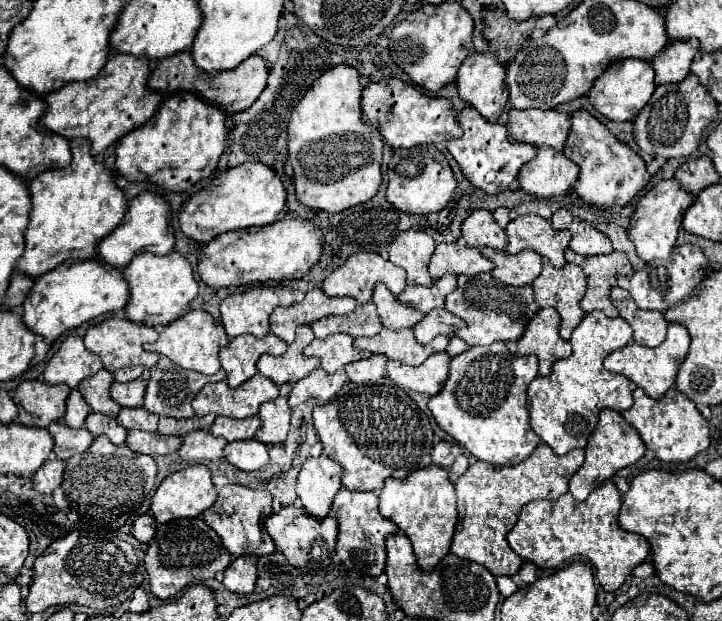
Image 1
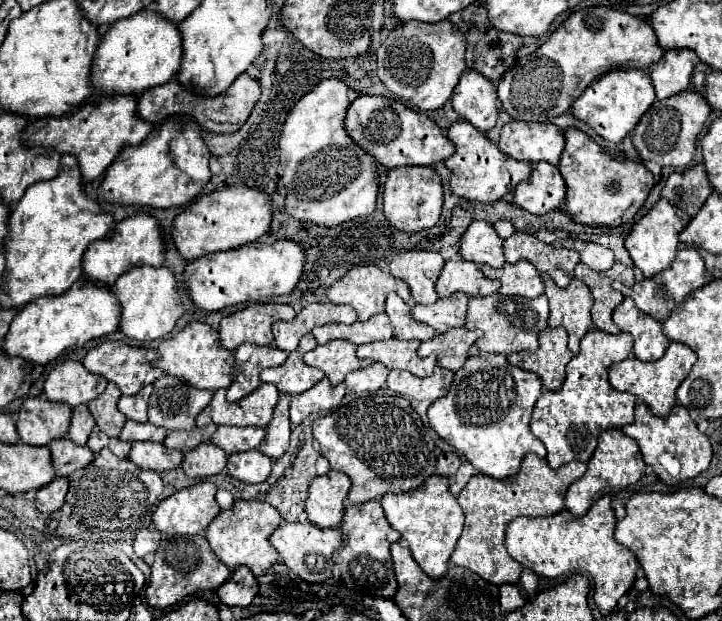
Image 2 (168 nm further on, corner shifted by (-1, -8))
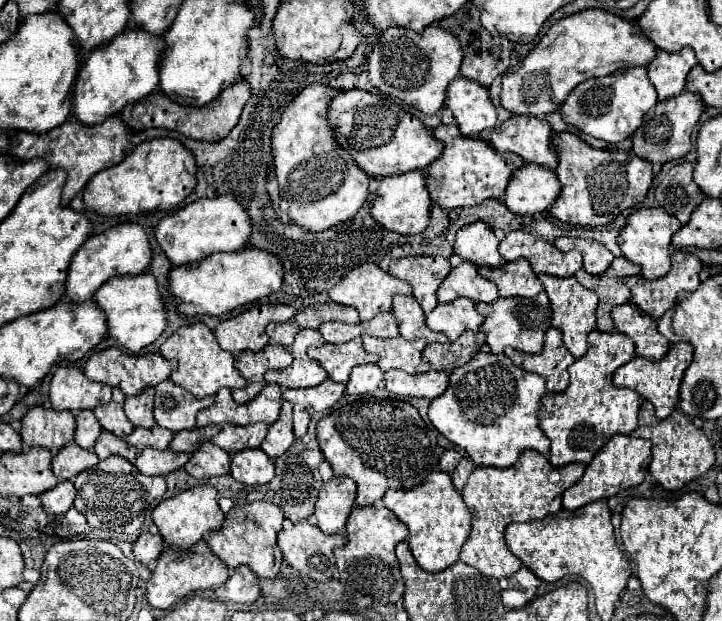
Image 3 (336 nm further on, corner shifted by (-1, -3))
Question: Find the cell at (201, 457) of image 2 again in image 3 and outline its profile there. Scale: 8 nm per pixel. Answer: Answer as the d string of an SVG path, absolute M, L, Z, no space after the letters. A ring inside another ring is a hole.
M205 441L185 463L185 471L195 479L209 479L229 473L229 465L231 465L231 457L227 455L227 451Z

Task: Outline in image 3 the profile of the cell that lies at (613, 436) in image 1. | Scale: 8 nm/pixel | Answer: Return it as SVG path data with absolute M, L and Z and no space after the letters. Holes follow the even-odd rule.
M615 435L609 439L605 447L599 449L599 453L593 457L593 461L587 465L583 477L571 485L563 495L563 507L569 511L575 511L587 503L593 503L603 497L617 495L621 489L635 487L643 483L647 475L647 465L651 457L651 441L631 437L631 435Z

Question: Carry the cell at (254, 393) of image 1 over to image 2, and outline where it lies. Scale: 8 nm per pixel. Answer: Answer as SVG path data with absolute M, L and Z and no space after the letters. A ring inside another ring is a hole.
M261 384L255 392L239 402L227 402L225 390L217 390L211 404L197 416L197 426L233 424L233 426L261 426L265 428L273 418L273 408L279 400L277 386Z

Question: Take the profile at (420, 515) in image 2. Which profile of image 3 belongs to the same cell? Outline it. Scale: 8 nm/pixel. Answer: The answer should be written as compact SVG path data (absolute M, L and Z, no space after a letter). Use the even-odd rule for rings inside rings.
M435 471L425 483L407 491L385 491L383 505L407 525L411 553L425 571L443 571L459 559L459 551L469 537L471 513L463 503L461 493L453 489L447 473Z

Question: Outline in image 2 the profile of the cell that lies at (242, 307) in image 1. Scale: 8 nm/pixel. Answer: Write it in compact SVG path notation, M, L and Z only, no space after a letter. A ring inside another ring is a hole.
M251 304L221 320L219 342L225 350L237 350L241 344L271 344L271 326L277 320L293 320L295 310L289 304Z

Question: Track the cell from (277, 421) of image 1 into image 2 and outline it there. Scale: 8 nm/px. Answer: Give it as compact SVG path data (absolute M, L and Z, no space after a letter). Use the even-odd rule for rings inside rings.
M283 394L275 406L273 418L267 426L265 444L259 446L259 452L267 454L269 458L281 458L287 452L287 442L291 436L291 422L289 422L289 400L291 396Z

